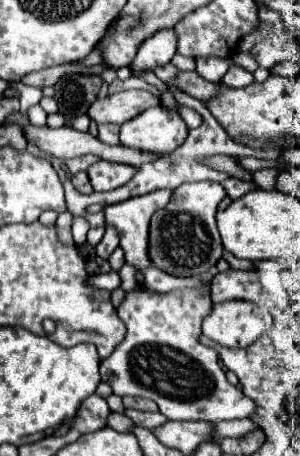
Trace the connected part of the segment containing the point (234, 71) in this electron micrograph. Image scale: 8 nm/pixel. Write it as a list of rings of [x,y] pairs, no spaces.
[[[234,64],[234,66],[230,66],[228,72],[224,74],[222,82],[224,82],[226,86],[232,86],[232,88],[244,88],[244,86],[248,86],[248,84],[254,82],[254,76],[252,76],[248,70],[244,70],[242,66],[236,66],[236,64]]]

